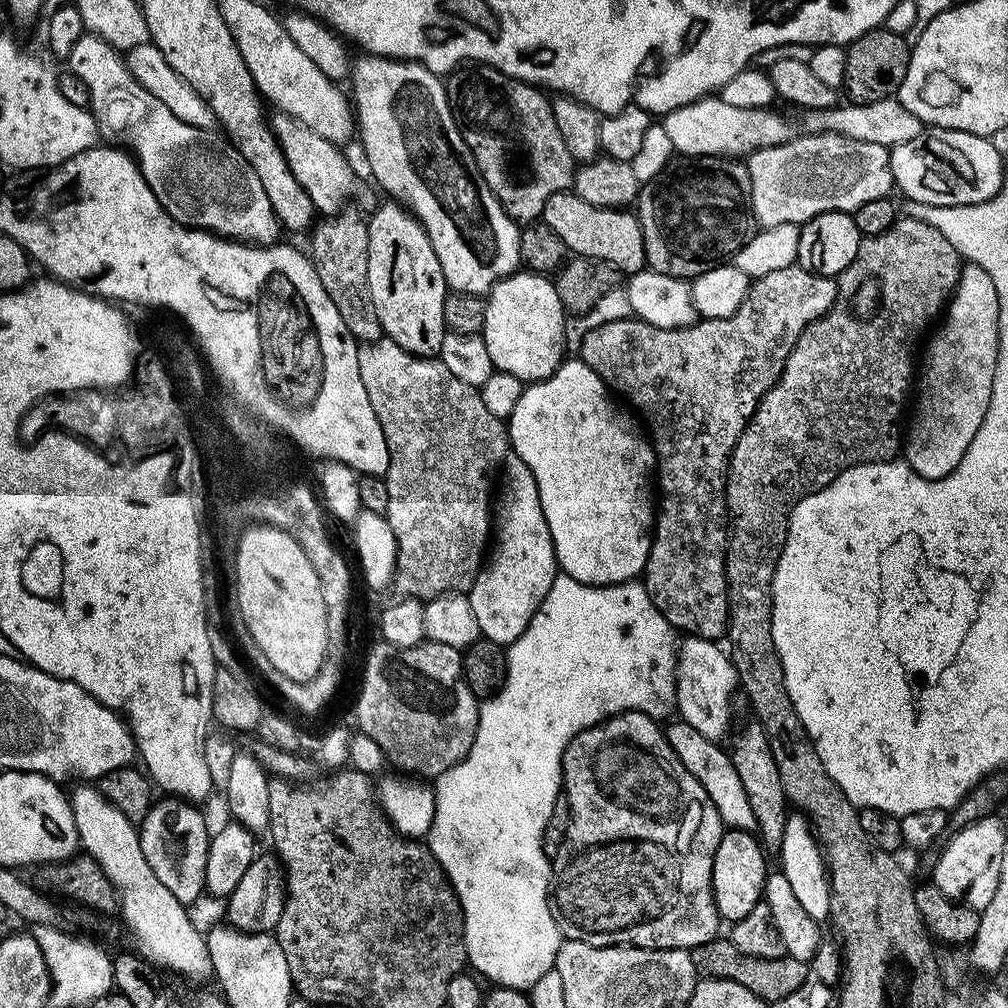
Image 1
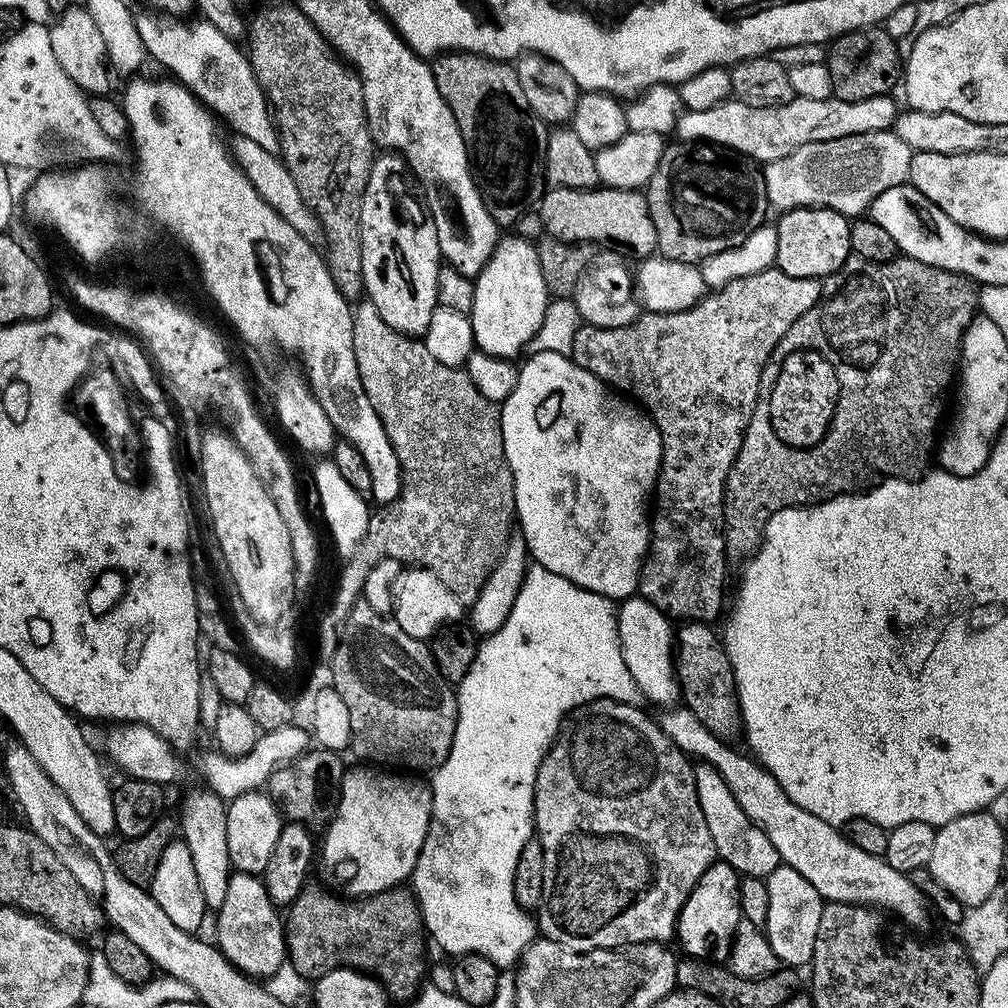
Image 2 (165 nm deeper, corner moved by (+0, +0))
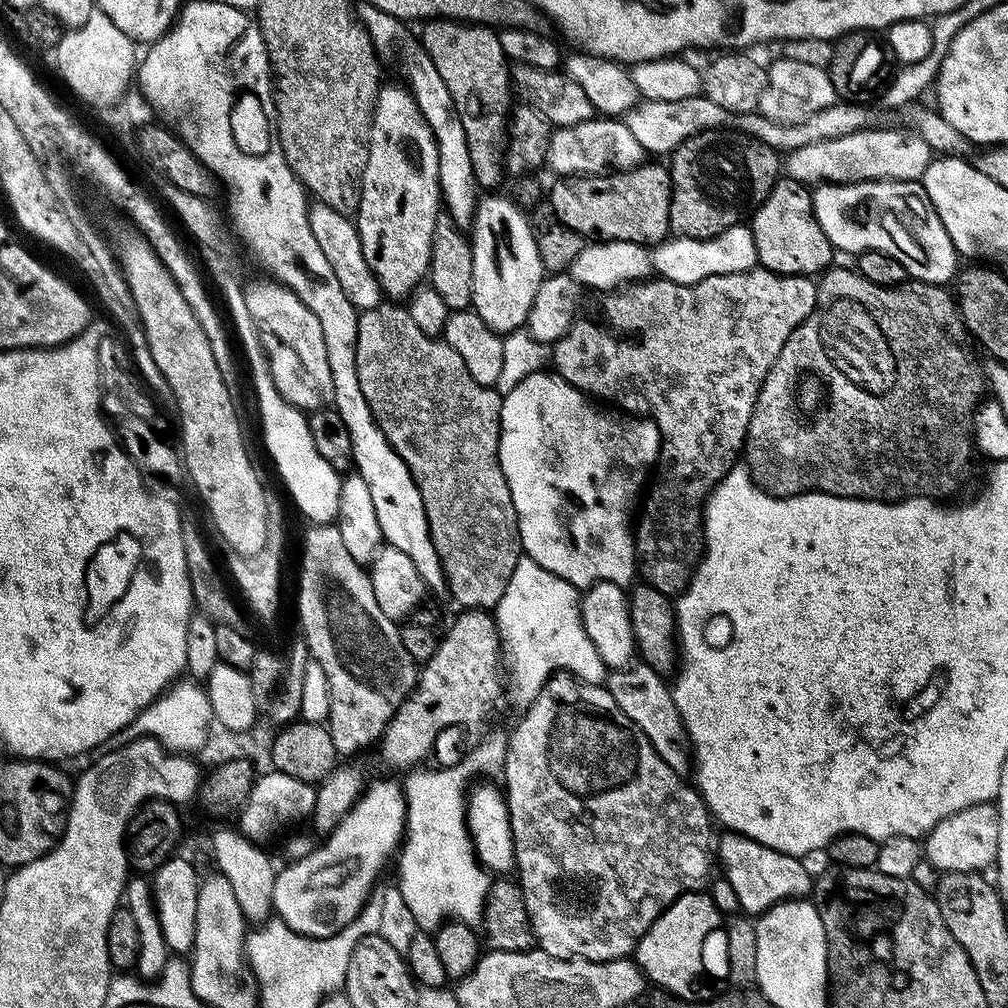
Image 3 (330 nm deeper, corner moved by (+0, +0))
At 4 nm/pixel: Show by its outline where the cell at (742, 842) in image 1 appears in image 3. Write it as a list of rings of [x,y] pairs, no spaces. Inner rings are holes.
[[[697,890],[694,892],[687,892],[686,894],[682,894],[679,898],[676,899],[676,901],[672,903],[672,905],[669,906],[667,910],[664,911],[664,913],[660,915],[660,917],[658,917],[656,921],[652,923],[650,930],[646,930],[646,934],[636,944],[634,959],[636,965],[639,966],[640,971],[644,973],[647,983],[649,985],[656,984],[652,986],[655,986],[657,989],[669,992],[672,996],[683,996],[685,998],[691,997],[691,992],[694,990],[697,991],[698,988],[698,977],[695,976],[695,974],[700,973],[700,941],[704,939],[704,934],[708,932],[708,929],[713,929],[720,926],[721,924],[722,913],[718,910],[718,906],[714,906],[712,897],[707,891]]]

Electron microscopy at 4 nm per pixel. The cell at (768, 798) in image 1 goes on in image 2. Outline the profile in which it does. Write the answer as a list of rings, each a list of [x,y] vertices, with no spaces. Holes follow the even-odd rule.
[[[688,622],[681,628],[684,629],[681,632],[679,629],[674,636],[674,667],[676,680],[680,683],[683,707],[689,708],[694,714],[694,718],[698,718],[698,722],[702,722],[702,726],[706,726],[706,730],[710,730],[710,734],[714,734],[725,742],[735,741],[735,736],[741,735],[742,721],[740,719],[740,703],[736,697],[736,679],[725,641],[721,637],[720,640],[716,637],[716,632],[712,629],[715,627],[711,623]]]

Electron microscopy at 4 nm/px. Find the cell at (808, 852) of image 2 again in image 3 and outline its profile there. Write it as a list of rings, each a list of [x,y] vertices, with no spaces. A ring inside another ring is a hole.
[[[633,662],[627,668],[618,668],[607,673],[606,691],[613,705],[620,708],[622,714],[630,718],[630,722],[639,726],[642,734],[646,734],[646,738],[652,743],[657,754],[673,770],[683,773],[687,764],[689,767],[689,757],[686,752],[686,757],[684,757],[684,752],[680,749],[680,743],[685,743],[686,740],[684,723],[678,714],[676,703],[672,698],[672,689],[666,683],[665,677],[658,675],[655,670],[643,662]]]

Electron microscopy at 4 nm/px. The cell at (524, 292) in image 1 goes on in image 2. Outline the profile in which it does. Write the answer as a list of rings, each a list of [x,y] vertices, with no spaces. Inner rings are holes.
[[[509,234],[497,243],[487,266],[474,280],[474,306],[470,313],[472,329],[479,351],[512,360],[520,351],[527,349],[542,326],[550,293],[542,278],[536,244]]]

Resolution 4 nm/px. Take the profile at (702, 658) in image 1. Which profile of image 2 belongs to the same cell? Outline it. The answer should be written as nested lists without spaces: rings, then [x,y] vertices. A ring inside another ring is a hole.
[[[637,594],[619,605],[616,625],[626,668],[630,670],[630,678],[634,678],[640,688],[640,696],[652,704],[675,705],[681,699],[681,694],[674,667],[673,621],[662,610],[658,610],[658,606]]]

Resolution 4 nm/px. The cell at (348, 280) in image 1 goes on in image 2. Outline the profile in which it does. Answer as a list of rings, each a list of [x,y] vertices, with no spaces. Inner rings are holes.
[[[295,3],[288,4],[268,4],[260,13],[257,14],[246,28],[246,41],[248,40],[248,48],[246,44],[246,55],[252,64],[252,69],[256,75],[256,81],[260,89],[264,91],[264,96],[268,99],[268,103],[272,110],[272,115],[276,121],[276,127],[280,134],[279,155],[282,157],[284,165],[290,170],[290,174],[294,178],[294,182],[298,182],[298,190],[302,193],[302,198],[306,198],[306,202],[312,207],[316,217],[319,218],[323,228],[323,243],[328,243],[328,252],[326,251],[326,263],[330,270],[330,278],[334,278],[334,286],[338,286],[338,290],[343,294],[344,299],[349,302],[356,302],[365,295],[364,279],[362,278],[362,238],[360,237],[360,207],[362,206],[362,198],[364,191],[368,185],[370,178],[370,170],[374,159],[374,145],[372,143],[372,135],[368,129],[368,119],[364,113],[364,83],[360,77],[356,75],[355,68],[349,66],[338,55],[335,48],[328,43],[328,39],[319,32],[314,26],[314,22],[310,22],[310,18],[306,18],[306,14],[302,14],[302,10],[296,8]]]

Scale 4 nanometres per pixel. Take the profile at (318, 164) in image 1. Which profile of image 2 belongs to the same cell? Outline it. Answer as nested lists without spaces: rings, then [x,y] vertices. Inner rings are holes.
[[[142,14],[136,16],[138,34],[144,43],[145,53],[151,59],[153,56],[168,71],[165,73],[171,74],[185,88],[191,90],[209,112],[219,117],[223,123],[225,120],[233,128],[236,136],[245,136],[250,138],[250,142],[258,142],[262,150],[276,152],[280,147],[280,134],[276,121],[268,99],[264,96],[264,91],[258,86],[252,64],[242,51],[241,45],[239,48],[236,45],[239,43],[233,37],[222,34],[218,26],[214,26],[209,20],[203,18],[196,18],[193,24],[183,24],[185,22],[183,19],[173,18],[167,14],[148,15],[152,16],[142,16]]]

